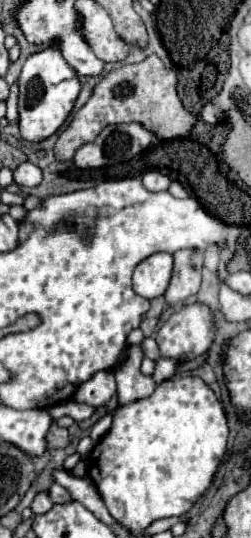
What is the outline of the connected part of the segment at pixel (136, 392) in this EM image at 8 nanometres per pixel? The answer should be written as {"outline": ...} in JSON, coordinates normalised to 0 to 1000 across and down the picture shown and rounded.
{"outline":[[[522,641],[506,649],[498,671],[458,686],[458,704],[466,704],[466,734],[474,734],[474,753],[530,749],[538,742],[578,742],[618,727],[618,708],[602,699],[578,699],[554,682],[562,682],[562,645]]]}

